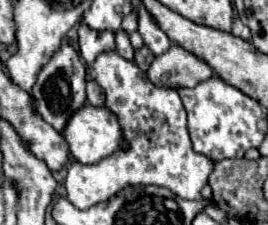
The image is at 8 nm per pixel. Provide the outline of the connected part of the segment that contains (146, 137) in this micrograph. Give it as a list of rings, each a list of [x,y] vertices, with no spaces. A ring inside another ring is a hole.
[[[115,49],[103,51],[87,69],[91,79],[103,87],[107,99],[105,107],[117,115],[129,143],[129,151],[117,151],[95,165],[73,161],[65,179],[67,199],[77,209],[89,209],[101,201],[107,201],[127,185],[161,185],[183,199],[201,199],[201,187],[213,171],[213,161],[191,149],[185,117],[187,113],[177,91],[171,87],[153,85],[145,71],[121,59]]]

